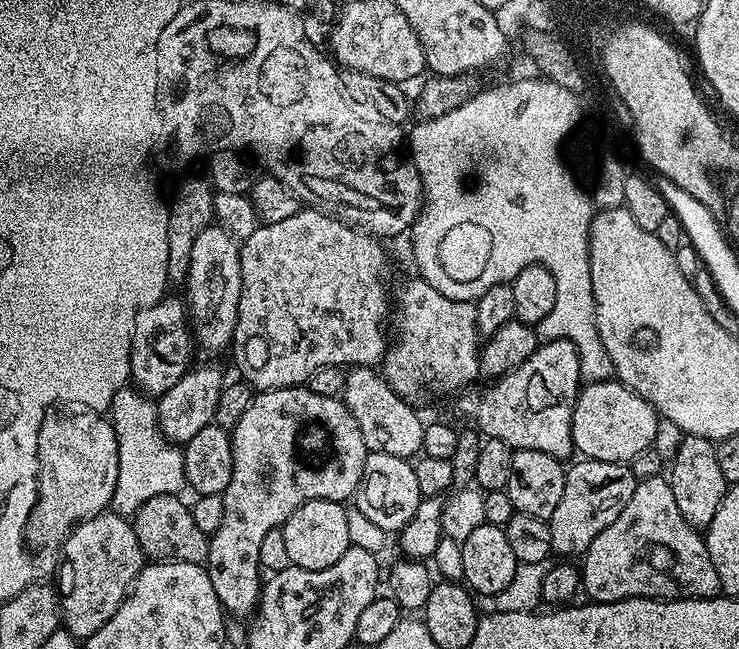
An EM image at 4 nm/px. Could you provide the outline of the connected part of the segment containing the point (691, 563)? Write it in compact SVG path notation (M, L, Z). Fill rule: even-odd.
M663 475L637 483L622 514L590 542L582 563L582 592L598 604L634 598L708 600L722 592L703 535L682 518L671 483Z

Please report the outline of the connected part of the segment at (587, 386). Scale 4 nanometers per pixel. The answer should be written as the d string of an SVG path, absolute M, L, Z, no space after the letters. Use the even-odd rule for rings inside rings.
M613 378L585 383L576 393L572 415L572 446L581 457L602 462L630 462L652 447L658 413L634 390Z

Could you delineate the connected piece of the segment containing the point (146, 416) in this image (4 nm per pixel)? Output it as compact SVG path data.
M125 386L118 390L116 400L128 400L128 413L110 420L118 444L118 482L114 486L110 508L117 516L132 518L150 498L185 491L184 454L163 436L156 413L157 401L153 397L144 395L135 387Z

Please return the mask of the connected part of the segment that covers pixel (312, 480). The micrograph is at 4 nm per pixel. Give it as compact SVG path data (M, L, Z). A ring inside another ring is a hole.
M297 386L295 388L269 388L260 390L252 397L249 408L237 424L230 431L232 437L232 453L234 454L234 470L230 474L230 486L226 486L223 492L224 505L222 506L222 526L218 526L218 530L210 533L208 542L208 558L206 561L206 571L210 578L210 586L214 586L214 594L218 594L218 602L224 607L225 613L236 616L251 617L255 613L260 602L260 589L262 587L262 569L260 559L258 558L258 546L262 546L262 538L266 538L266 534L275 528L283 528L284 524L290 518L290 514L294 514L294 510L298 510L298 506L302 506L311 500L339 500L348 502L355 497L357 488L360 487L360 479L362 478L362 466L368 457L368 447L366 442L362 442L362 430L358 430L358 422L354 422L354 418L350 414L350 410L344 405L343 399L332 396L323 396L320 392L311 392L311 387Z

